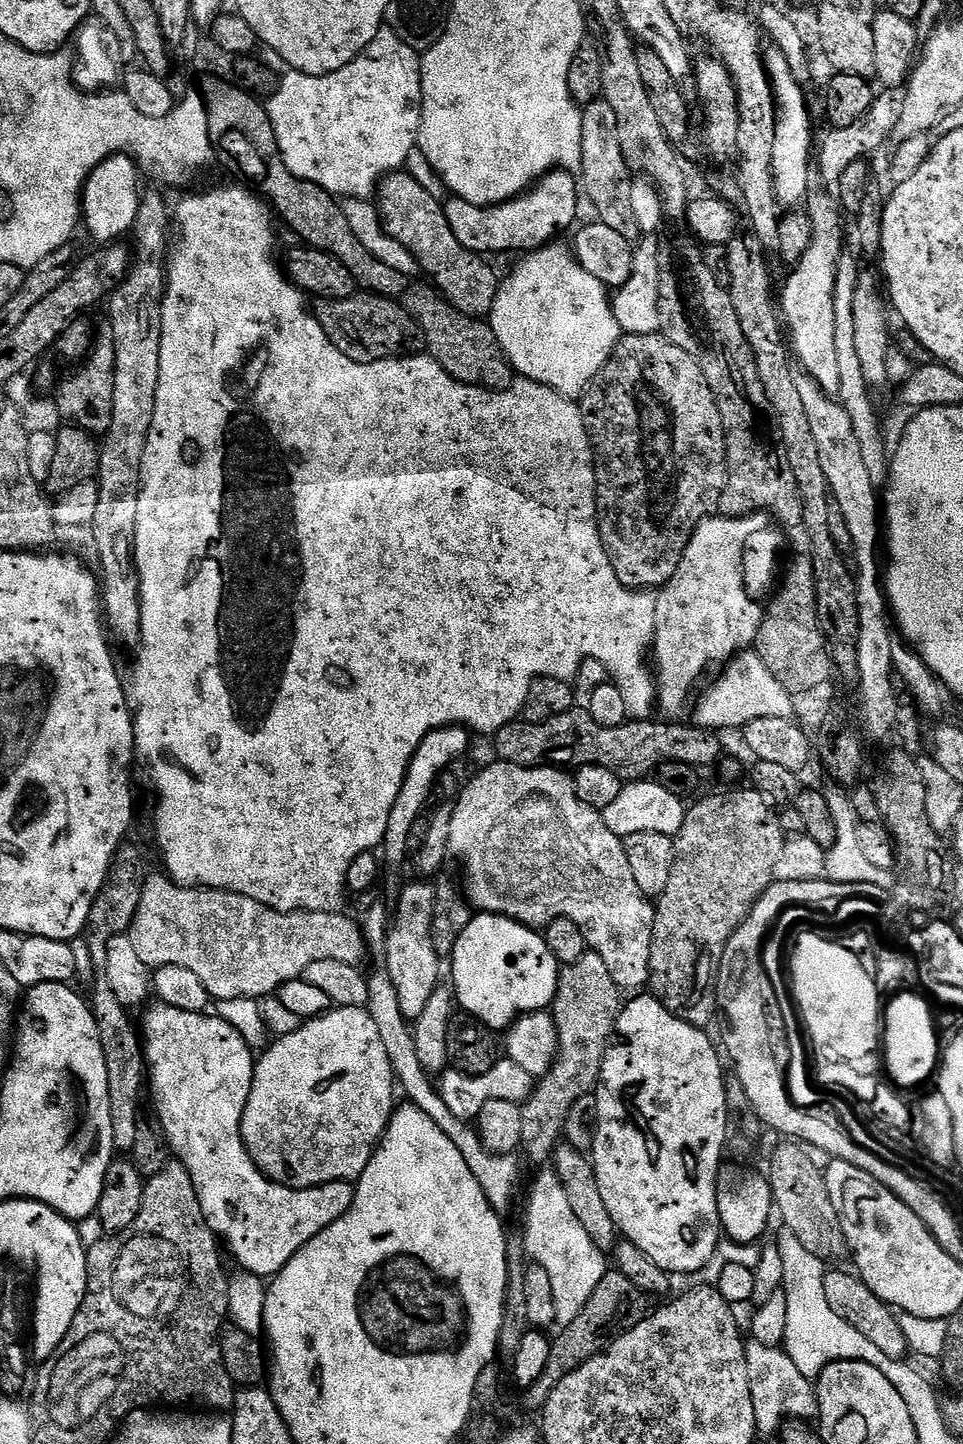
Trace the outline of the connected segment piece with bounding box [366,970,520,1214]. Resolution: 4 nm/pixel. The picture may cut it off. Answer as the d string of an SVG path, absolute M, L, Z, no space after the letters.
M377 970L368 976L368 1003L366 1005L368 1013L374 1018L374 1026L378 1026L378 1035L382 1038L382 1046L386 1046L386 1054L392 1063L392 1070L395 1079L404 1087L407 1103L413 1104L422 1114L426 1114L458 1146L458 1154L466 1158L466 1166L470 1166L470 1174L478 1178L478 1186L486 1194L486 1198L492 1203L492 1207L497 1212L504 1214L512 1204L512 1199L516 1196L516 1183L520 1180L520 1164L516 1161L515 1155L496 1156L493 1152L487 1152L482 1146L480 1135L476 1133L475 1127L469 1126L465 1121L454 1118L450 1110L446 1107L446 1102L442 1102L437 1085L430 1081L430 1073L418 1062L418 1050L414 1050L414 1038L410 1021L402 1014L402 1006L398 1006L398 994L394 991L394 982L390 982L388 973Z

